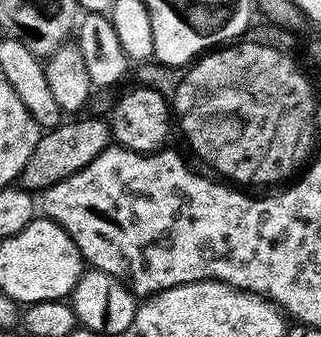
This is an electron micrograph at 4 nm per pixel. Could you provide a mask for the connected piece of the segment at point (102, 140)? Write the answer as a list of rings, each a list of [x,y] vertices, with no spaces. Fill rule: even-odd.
[[[75,117],[72,123],[60,122],[58,127],[44,130],[37,141],[37,149],[33,149],[33,157],[21,169],[17,183],[24,191],[42,193],[57,185],[57,181],[65,181],[65,177],[73,177],[89,161],[102,153],[112,142],[111,129],[108,120],[103,117]]]

